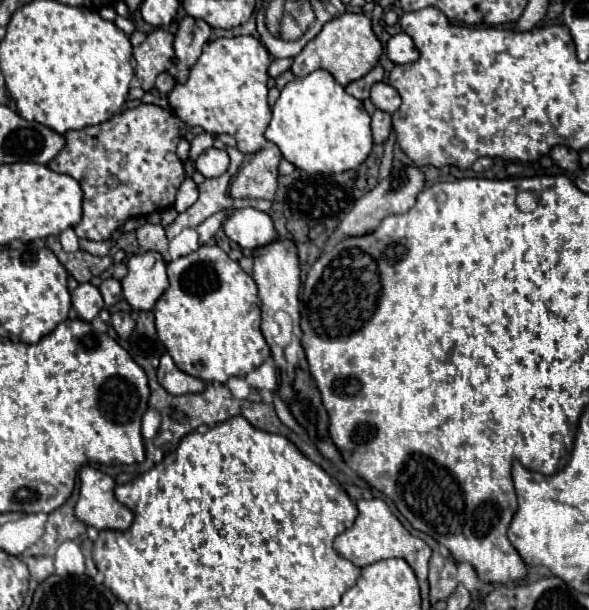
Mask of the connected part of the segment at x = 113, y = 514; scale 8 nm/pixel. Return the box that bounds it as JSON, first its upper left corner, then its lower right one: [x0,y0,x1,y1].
[74,464,134,530]

